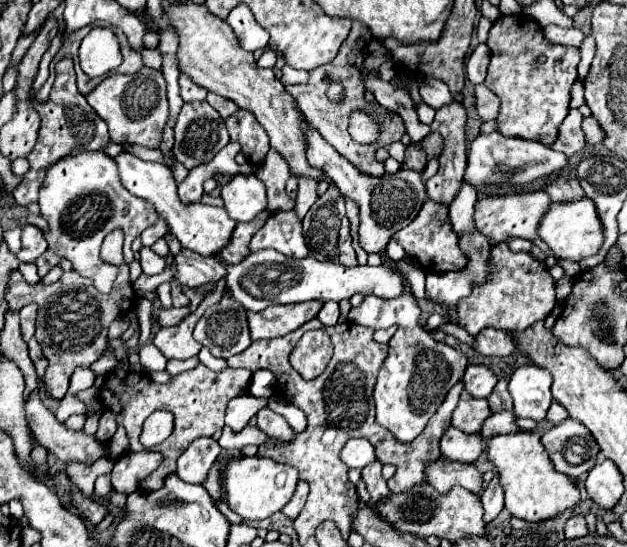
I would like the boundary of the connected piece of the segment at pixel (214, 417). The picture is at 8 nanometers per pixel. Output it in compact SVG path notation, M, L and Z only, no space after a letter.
M198 363L198 367L172 377L168 383L156 385L150 381L148 375L142 375L136 371L128 371L126 375L112 371L100 389L100 401L106 409L114 411L116 421L120 425L124 425L126 435L130 439L130 451L142 449L138 437L140 437L142 423L150 413L164 409L174 415L172 435L166 441L162 441L160 445L152 447L154 451L160 451L164 455L164 461L152 475L148 475L140 483L140 487L148 487L148 491L152 491L152 487L160 487L160 483L164 481L164 475L168 475L168 471L176 469L176 459L188 449L188 445L194 439L198 439L202 435L214 435L216 431L220 431L224 427L228 401L242 393L248 393L250 377L252 377L252 371L248 371L248 369L224 369L220 373L214 373L206 365Z

